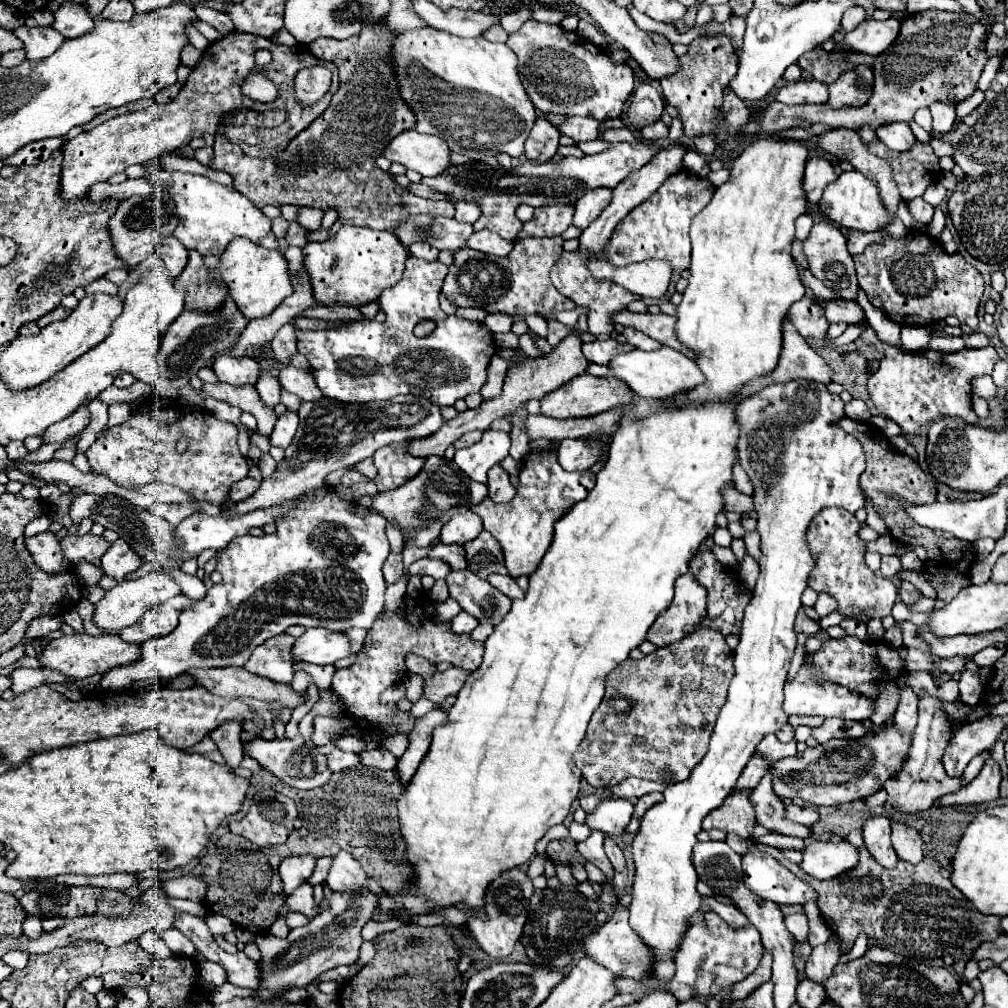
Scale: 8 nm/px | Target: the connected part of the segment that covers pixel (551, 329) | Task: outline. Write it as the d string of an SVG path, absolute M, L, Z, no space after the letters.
M547 321L547 341L549 341L549 345L555 347L569 331L571 329L567 325L559 323L559 321Z

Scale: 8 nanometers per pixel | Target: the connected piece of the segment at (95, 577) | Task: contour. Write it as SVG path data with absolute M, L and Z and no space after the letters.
M81 561L81 563L77 565L77 575L79 575L79 579L81 579L83 585L95 585L95 583L99 583L99 579L101 579L103 573L101 573L99 567Z

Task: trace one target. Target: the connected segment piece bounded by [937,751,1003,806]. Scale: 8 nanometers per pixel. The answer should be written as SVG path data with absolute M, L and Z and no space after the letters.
M993 751L989 755L989 759L985 761L981 773L967 785L963 787L959 793L953 795L944 795L937 803L941 806L950 806L959 803L985 803L985 801L993 801L999 797L999 783L1003 779L1001 767L999 763L993 759Z

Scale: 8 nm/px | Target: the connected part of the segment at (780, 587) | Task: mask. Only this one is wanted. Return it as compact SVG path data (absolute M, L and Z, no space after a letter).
M801 381L769 383L757 395L739 403L737 419L743 425L739 437L739 463L751 477L755 485L755 505L757 505L757 531L761 535L763 557L759 561L761 573L753 589L753 597L745 607L743 627L739 635L739 645L735 649L735 677L729 685L729 695L721 713L717 717L709 751L703 761L691 771L689 779L683 783L671 783L663 791L663 803L653 805L641 819L641 827L633 839L633 859L635 859L635 879L633 879L633 901L629 905L631 917L629 925L643 935L643 941L655 953L655 979L671 979L675 973L673 951L679 945L681 935L687 931L687 919L699 911L701 895L697 891L697 871L691 863L693 847L697 843L697 833L707 813L717 809L723 799L733 791L743 767L753 757L755 747L767 733L779 731L788 722L789 715L783 711L783 683L795 653L797 633L795 617L801 607L801 595L807 589L807 579L813 569L813 555L807 547L807 531L813 517L825 507L843 507L855 513L865 505L863 493L859 489L859 475L865 471L865 453L861 443L835 427L843 417L843 401L839 395L827 391L825 385L803 387Z

